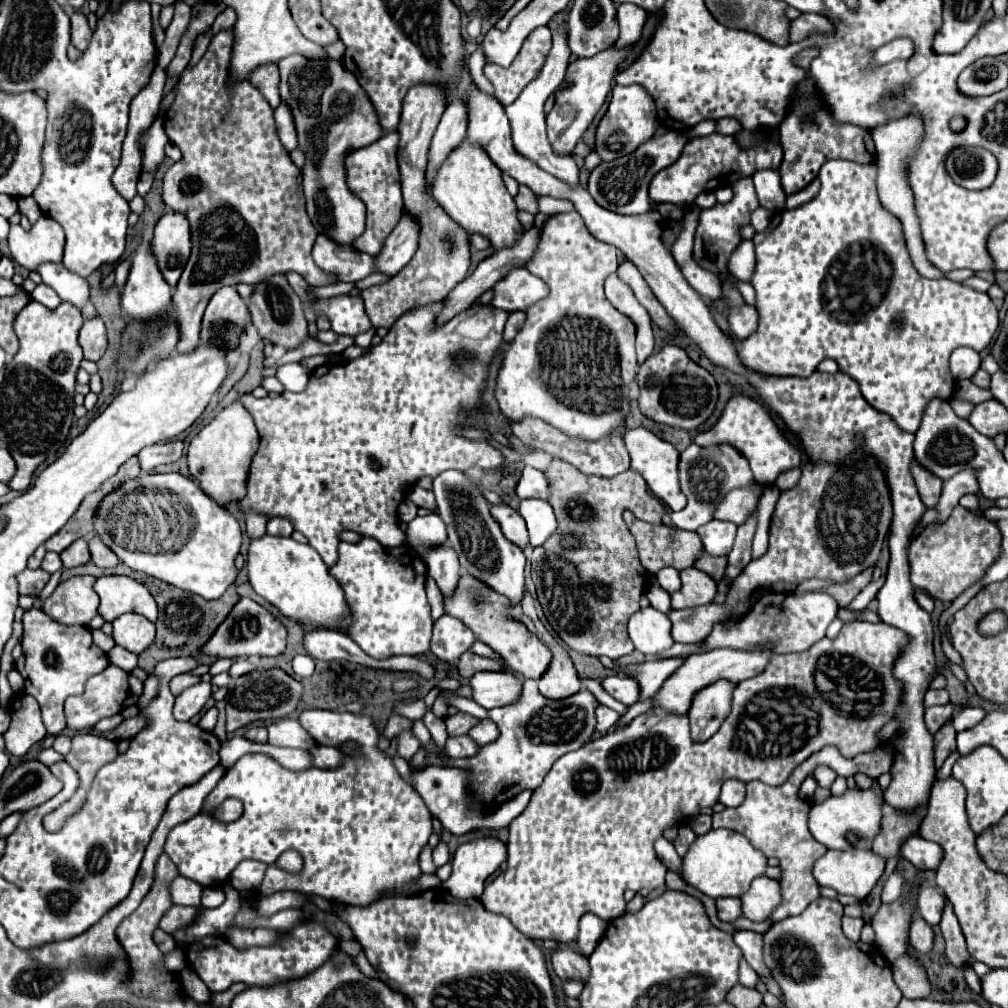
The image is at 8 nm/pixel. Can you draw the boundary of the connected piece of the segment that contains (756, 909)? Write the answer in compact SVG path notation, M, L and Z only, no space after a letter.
M767 875L757 877L753 879L751 889L741 897L743 915L751 921L767 921L771 917L771 911L775 911L779 905L779 899L779 881Z

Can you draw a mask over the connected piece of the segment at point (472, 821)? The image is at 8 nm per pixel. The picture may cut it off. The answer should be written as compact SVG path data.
M427 767L423 771L413 773L413 785L415 791L425 799L425 804L435 811L431 811L445 829L449 829L455 835L463 835L467 831L473 829L497 829L497 827L505 827L509 825L529 803L531 799L531 791L523 791L519 793L515 799L509 799L507 803L503 803L503 807L495 807L494 809L483 810L478 802L472 802L471 795L467 794L467 771L459 769L459 767Z

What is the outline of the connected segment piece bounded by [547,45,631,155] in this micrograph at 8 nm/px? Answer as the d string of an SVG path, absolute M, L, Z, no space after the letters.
M613 45L609 49L603 49L603 53L599 51L593 57L577 57L573 63L569 63L567 75L565 75L565 85L555 91L555 107L547 115L549 143L557 155L573 153L577 141L583 137L589 123L593 121L593 117L605 103L609 91L613 89L613 85L615 85L613 77L617 75L619 65L625 61L629 51L631 51L631 45L621 47L621 49L617 49Z

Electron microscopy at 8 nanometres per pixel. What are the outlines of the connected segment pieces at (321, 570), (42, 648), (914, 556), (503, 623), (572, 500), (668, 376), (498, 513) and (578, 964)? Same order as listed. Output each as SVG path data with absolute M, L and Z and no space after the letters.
M263 535L261 539L251 541L247 567L253 591L275 605L283 617L297 623L317 623L323 629L349 633L353 615L351 607L347 607L343 587L339 587L339 581L333 579L329 567L311 545L297 543L291 537Z
M31 609L23 615L23 667L17 671L25 679L25 693L33 695L43 713L43 723L49 735L59 735L65 729L65 717L61 715L61 707L69 695L83 693L83 687L89 677L101 673L109 665L109 657L101 651L87 627L69 627L55 623L41 609Z
M955 507L947 521L925 525L923 531L913 539L909 547L911 583L929 597L939 601L955 601L965 589L985 577L987 569L1001 555L1001 543L1003 535L993 521L963 507Z
M461 575L455 595L451 595L451 599L447 599L445 595L441 597L445 613L461 619L475 633L477 641L483 641L505 659L511 671L515 671L523 679L539 679L545 673L551 661L551 651L537 639L535 633L525 627L525 623L511 617L511 603L507 603L507 599L503 599L503 595L499 595L497 591L491 591L487 583L479 583L479 579L475 579L473 575Z
M555 459L551 467L545 471L549 479L551 497L549 503L557 515L559 527L557 531L533 551L533 569L531 577L537 587L537 597L543 607L543 613L553 627L553 631L573 649L585 655L601 657L609 655L611 659L623 657L633 651L633 643L627 635L627 619L639 611L639 599L647 587L649 573L641 567L637 545L633 535L629 533L625 521L623 521L623 509L631 509L635 517L647 521L647 523L661 523L665 515L663 503L653 497L647 489L647 483L641 475L635 475L633 471L619 473L611 479L585 475L577 467Z
M665 345L659 353L651 355L637 373L637 383L641 387L639 409L649 419L679 427L685 431L693 431L703 425L715 411L719 399L719 387L713 375L699 367L695 361L687 357L687 353L677 345Z
M491 505L491 513L497 519L497 523L501 525L503 535L511 543L515 543L521 549L525 549L529 545L527 525L523 523L523 517L515 509L511 509L509 505Z
M573 947L555 949L551 955L551 965L561 979L583 979L585 983L587 975L591 975L587 959L583 959L583 955L579 955Z

